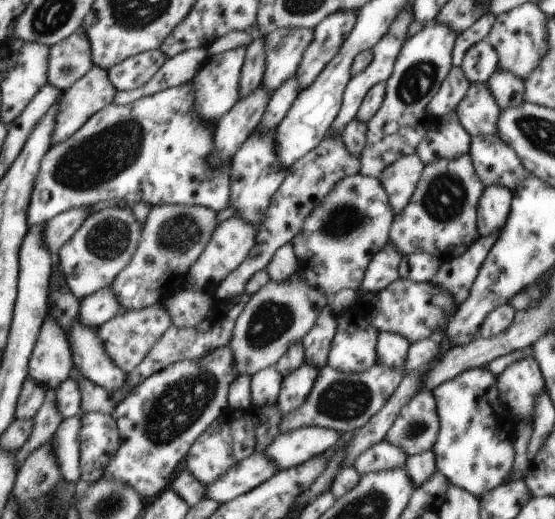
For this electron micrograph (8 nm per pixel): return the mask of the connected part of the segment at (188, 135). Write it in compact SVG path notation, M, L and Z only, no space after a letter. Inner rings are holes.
M192 81L182 84L182 86L171 87L161 91L156 95L140 98L128 105L118 105L111 103L109 106L102 108L96 112L80 130L76 130L68 140L60 142L60 144L51 145L40 162L38 175L34 180L34 188L30 194L30 204L28 204L27 222L28 228L34 226L42 226L48 220L55 218L58 214L72 210L72 208L82 208L93 205L97 202L108 202L115 198L126 203L130 208L136 202L146 202L150 204L150 208L154 206L206 206L212 210L219 212L230 207L230 166L231 164L222 164L222 166L212 166L208 162L208 156L214 152L214 128L210 122L198 118L194 114L194 84Z

